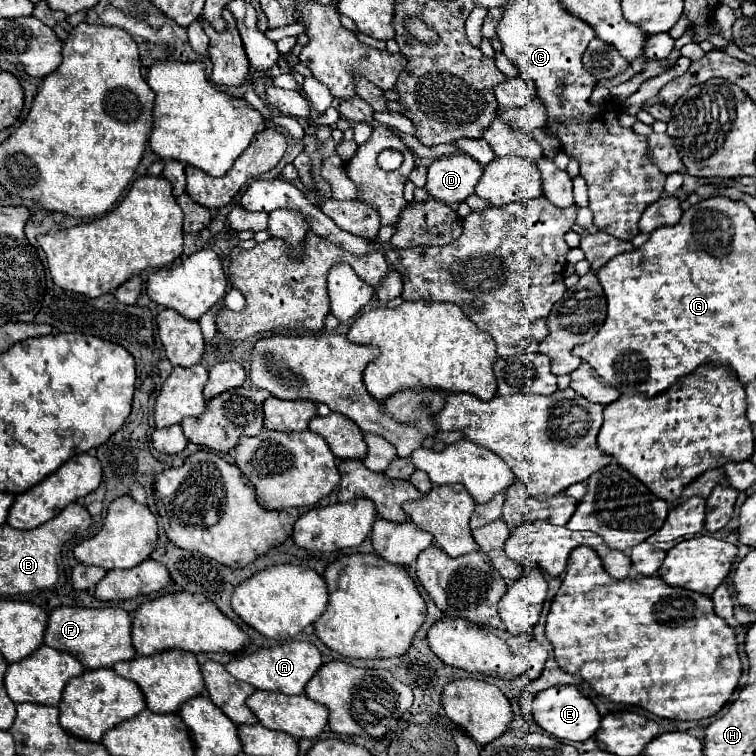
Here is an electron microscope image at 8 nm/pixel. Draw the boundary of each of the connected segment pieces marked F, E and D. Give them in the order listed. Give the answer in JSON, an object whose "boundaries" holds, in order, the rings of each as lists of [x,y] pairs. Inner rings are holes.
{"boundaries":[[[[57,607],[49,613],[45,629],[45,645],[59,651],[67,651],[81,661],[85,669],[113,667],[117,661],[129,661],[135,657],[131,643],[131,617],[117,607],[85,609],[85,607]]],[[[565,685],[565,687],[545,689],[533,697],[531,721],[535,721],[543,731],[551,733],[553,737],[567,739],[567,741],[587,741],[599,729],[601,715],[597,711],[597,707],[591,703],[591,699],[581,695],[581,691],[577,687]],[[547,691],[551,691],[551,695],[547,695]]],[[[459,153],[433,161],[427,169],[425,189],[433,199],[443,203],[461,203],[469,195],[483,175],[483,167],[469,155]]]]}

